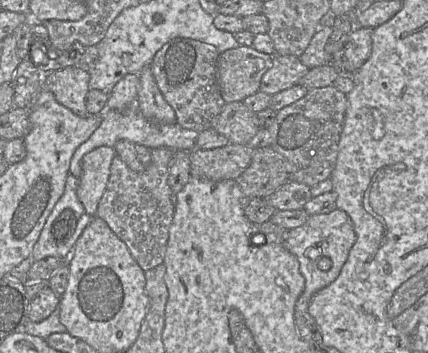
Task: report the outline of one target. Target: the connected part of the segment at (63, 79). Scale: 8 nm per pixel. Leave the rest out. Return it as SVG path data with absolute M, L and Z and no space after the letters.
M68 66L50 73L43 73L42 88L51 91L56 100L80 117L90 115L86 96L90 74L77 66Z

